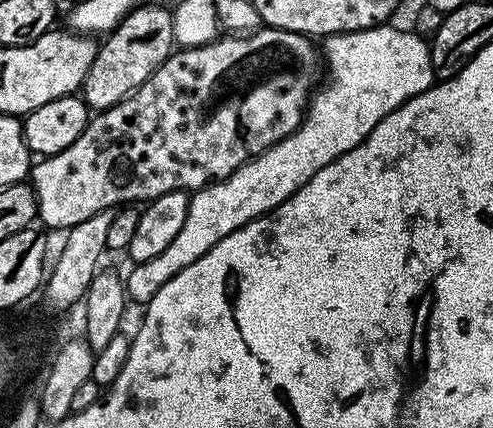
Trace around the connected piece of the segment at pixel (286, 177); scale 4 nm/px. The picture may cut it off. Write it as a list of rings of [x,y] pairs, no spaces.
[[[390,26],[345,31],[342,35],[329,36],[323,42],[326,44],[320,51],[325,59],[325,70],[326,67],[330,70],[330,84],[323,91],[313,92],[302,117],[302,126],[240,165],[227,179],[212,181],[190,195],[188,217],[184,217],[184,226],[168,249],[152,257],[152,261],[137,264],[124,279],[125,292],[133,302],[135,299],[139,305],[149,303],[159,289],[180,273],[180,269],[188,269],[192,261],[200,261],[200,257],[204,257],[212,245],[228,237],[228,233],[275,211],[296,193],[296,189],[316,177],[324,165],[356,149],[356,145],[360,145],[388,113],[434,86],[436,76],[430,60],[430,43],[413,30],[401,31]]]

